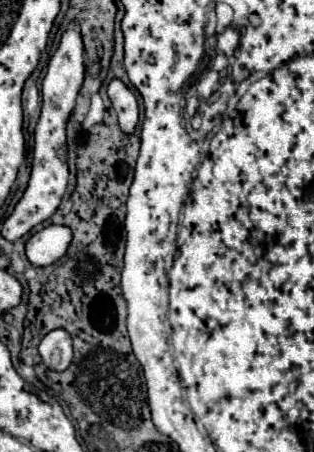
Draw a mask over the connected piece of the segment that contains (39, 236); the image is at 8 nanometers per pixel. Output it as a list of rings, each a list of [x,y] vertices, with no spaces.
[[[49,225],[29,237],[25,243],[25,255],[31,265],[43,267],[55,263],[65,255],[71,241],[71,229],[65,225]]]

